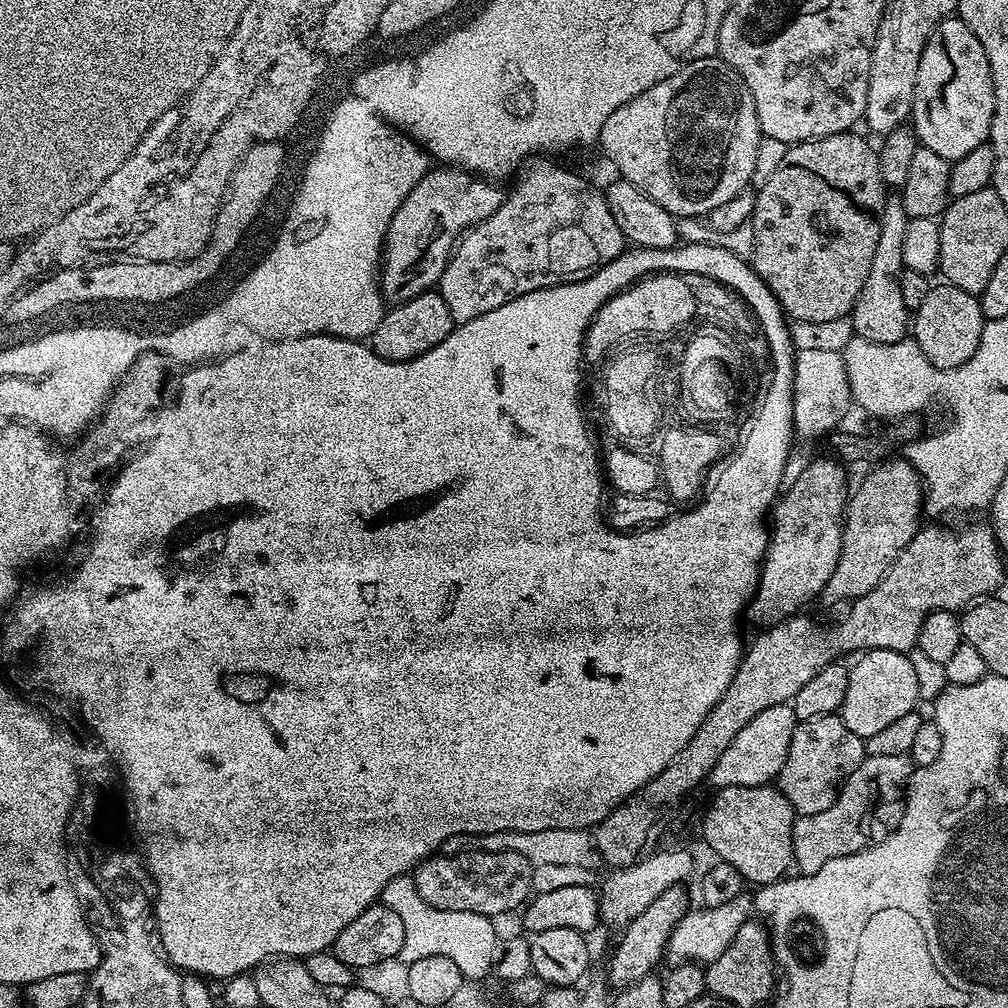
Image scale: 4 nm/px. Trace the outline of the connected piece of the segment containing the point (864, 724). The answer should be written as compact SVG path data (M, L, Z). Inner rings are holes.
M870 648L860 658L856 665L848 668L846 698L838 715L844 719L846 726L850 726L850 730L854 730L854 734L867 738L870 734L878 734L878 730L883 730L885 726L890 726L890 722L902 718L902 714L914 711L920 695L911 655Z

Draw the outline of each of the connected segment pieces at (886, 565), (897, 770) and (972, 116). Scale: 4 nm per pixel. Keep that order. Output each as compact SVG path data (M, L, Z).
M907 458L892 459L877 463L873 467L876 469L866 473L864 481L857 488L855 485L849 495L838 566L834 566L834 574L830 574L830 582L826 582L822 593L823 599L832 604L840 604L843 600L851 602L874 590L922 527L920 516L926 489L920 475Z
M865 755L865 758L840 785L830 810L813 816L796 816L792 826L792 862L803 875L809 876L826 862L850 854L858 854L880 844L900 823L901 809L897 807L911 781L914 765L909 755Z
M943 20L930 34L922 50L922 58L918 62L918 78L914 82L910 117L910 127L915 132L917 141L923 147L934 150L934 154L942 154L942 158L955 162L958 158L966 158L970 150L978 150L978 146L989 143L988 135L995 113L994 82L986 50L982 50L982 42L974 38L974 30L970 30L970 26L966 26L964 20Z

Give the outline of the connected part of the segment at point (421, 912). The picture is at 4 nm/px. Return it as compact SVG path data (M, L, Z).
M408 874L386 882L379 903L385 904L390 910L394 910L394 914L398 914L398 919L406 930L406 939L402 941L402 950L398 957L399 963L402 962L401 965L407 966L418 962L418 958L430 958L430 954L443 954L445 958L450 958L450 962L454 962L454 966L458 966L458 970L462 970L465 981L480 982L484 975L489 975L492 972L492 959L496 956L496 945L498 943L496 928L492 925L495 923L468 922L472 924L460 924L461 913L443 912L427 904L418 894L416 884L412 881L411 875Z

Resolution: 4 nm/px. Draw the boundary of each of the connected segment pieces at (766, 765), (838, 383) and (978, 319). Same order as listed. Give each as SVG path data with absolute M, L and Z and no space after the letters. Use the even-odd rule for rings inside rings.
M791 703L770 706L770 710L762 710L762 714L754 714L754 718L750 718L750 722L746 722L746 726L742 726L742 730L734 734L730 746L722 750L722 758L714 762L707 785L711 785L714 790L730 786L771 785L779 777L786 762L790 738L797 723Z
M804 349L796 352L792 424L799 439L826 435L847 416L853 406L843 353Z
M947 282L929 287L922 306L914 310L910 320L910 336L926 354L926 358L942 371L962 366L978 350L978 342L984 329L984 315L979 295L958 290L958 286Z

